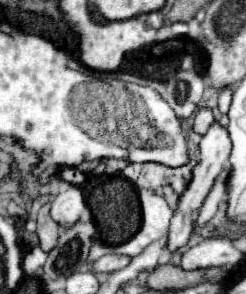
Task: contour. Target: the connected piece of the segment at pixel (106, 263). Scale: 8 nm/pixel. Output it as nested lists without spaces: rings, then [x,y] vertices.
[[[105,255],[105,257],[97,259],[97,261],[93,261],[93,273],[101,273],[101,271],[113,273],[117,269],[127,267],[129,261],[131,261],[129,257],[121,257],[121,255]]]

